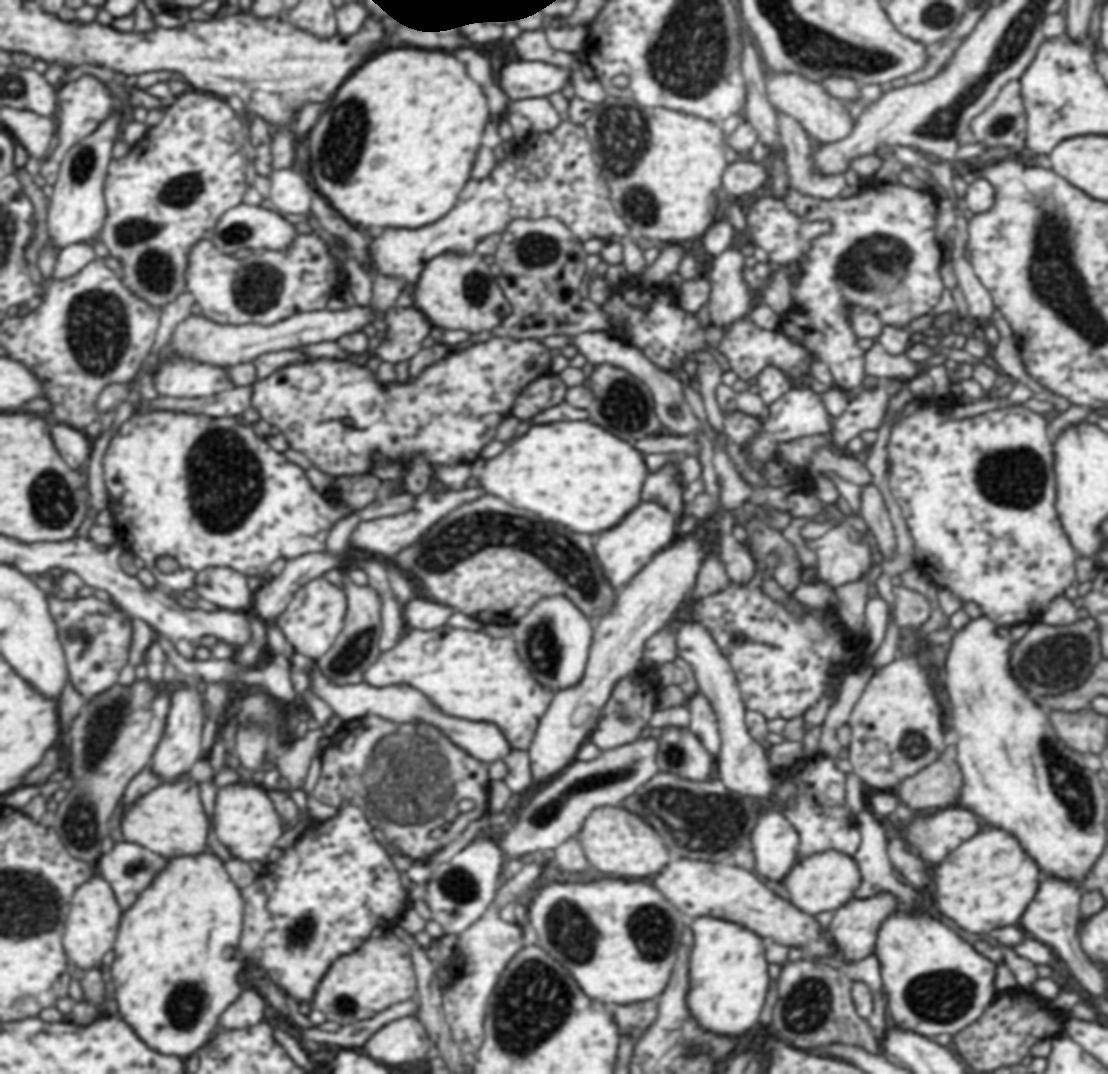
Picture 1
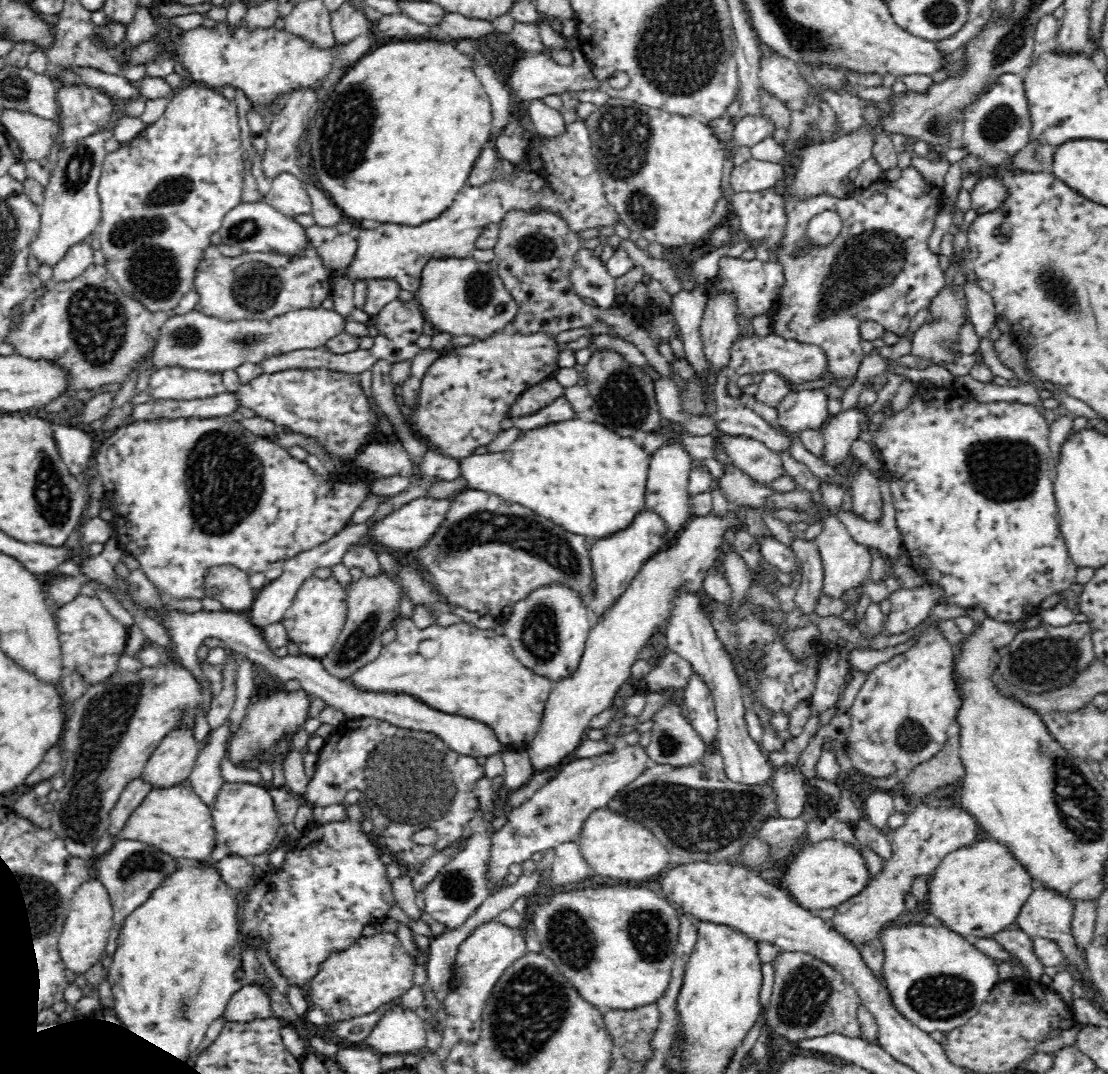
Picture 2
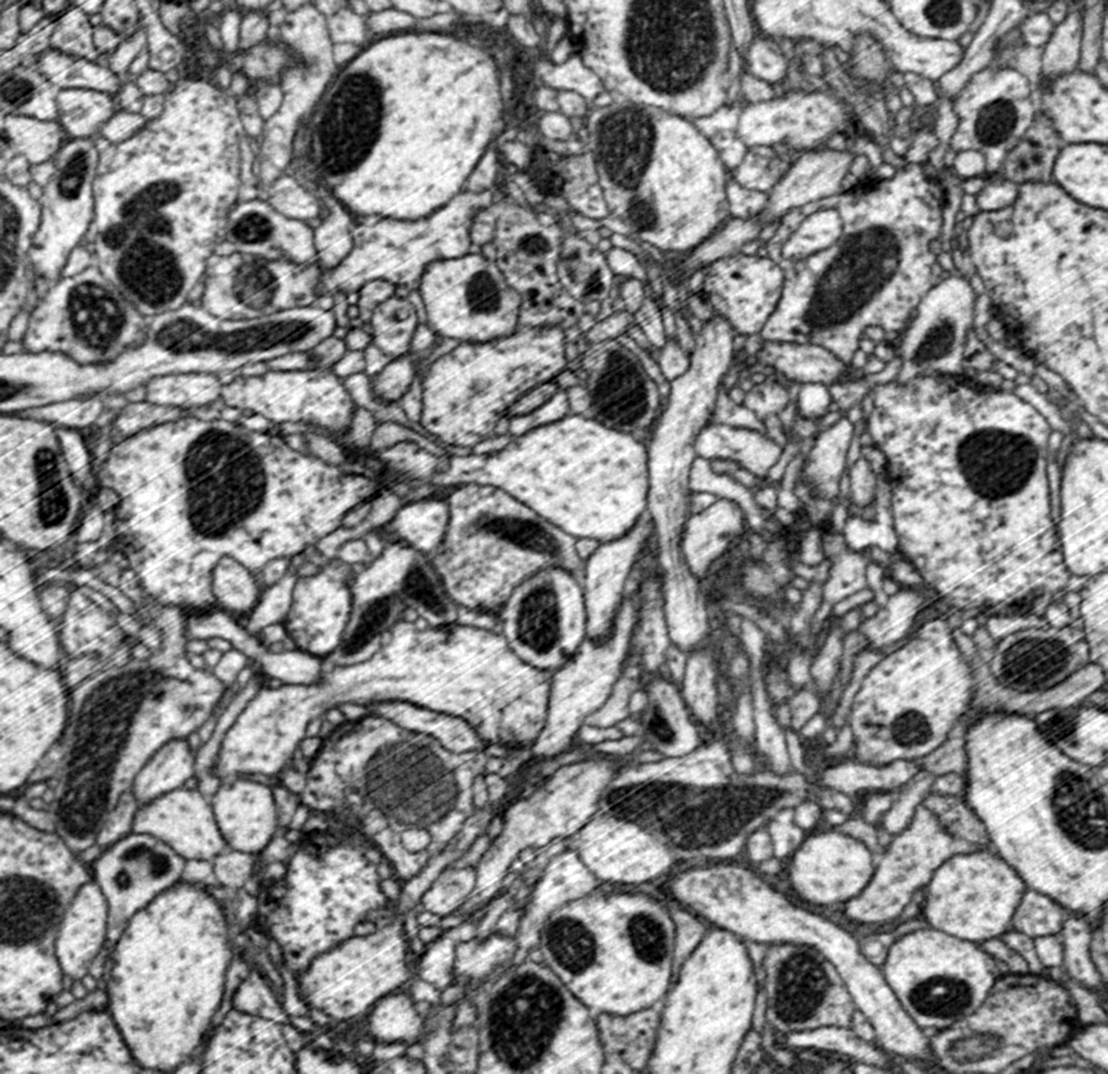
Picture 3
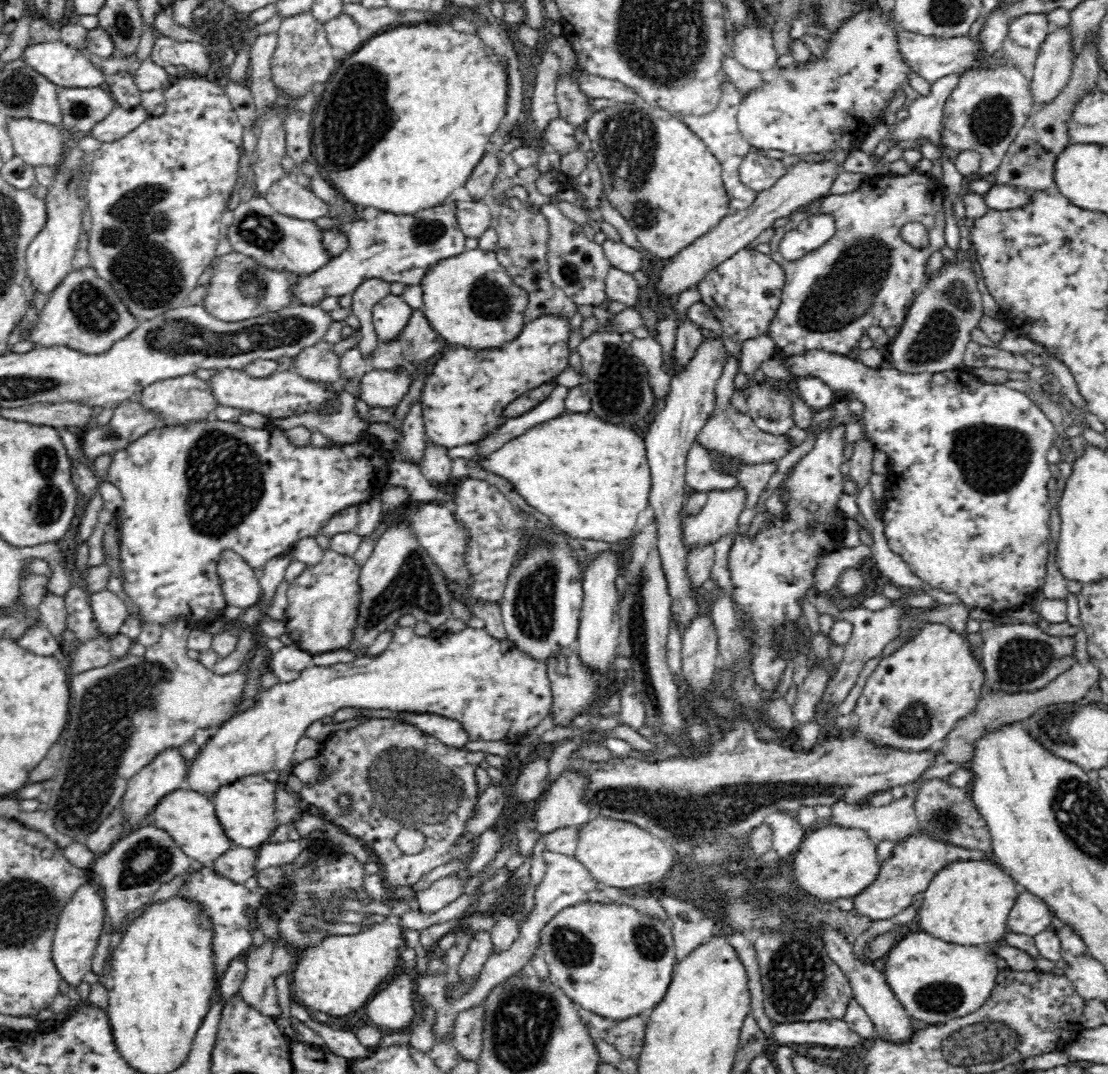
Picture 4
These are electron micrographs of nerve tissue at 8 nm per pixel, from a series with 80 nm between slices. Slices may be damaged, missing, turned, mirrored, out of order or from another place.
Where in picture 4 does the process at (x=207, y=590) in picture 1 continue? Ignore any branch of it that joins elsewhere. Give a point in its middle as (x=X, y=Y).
(x=241, y=587)

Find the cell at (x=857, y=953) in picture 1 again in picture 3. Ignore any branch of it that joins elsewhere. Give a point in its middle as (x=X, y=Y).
(x=913, y=857)

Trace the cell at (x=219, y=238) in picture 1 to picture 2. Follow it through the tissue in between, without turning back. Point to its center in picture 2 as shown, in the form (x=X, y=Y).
(x=258, y=228)

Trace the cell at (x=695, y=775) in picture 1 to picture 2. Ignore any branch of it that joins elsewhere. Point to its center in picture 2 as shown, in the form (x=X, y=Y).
(x=674, y=741)

